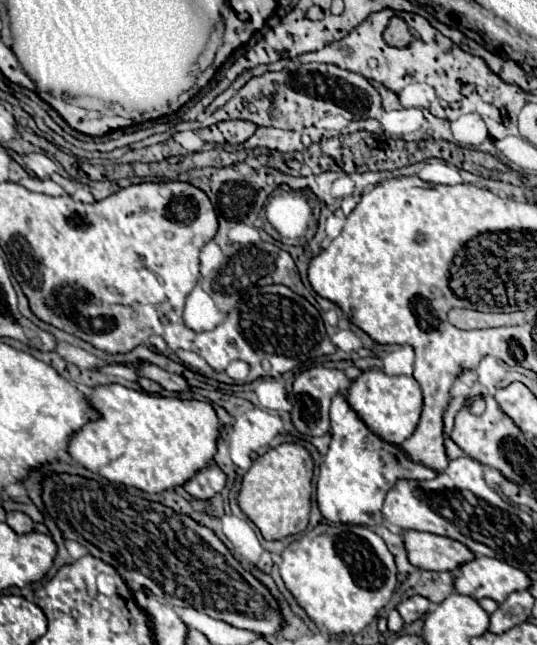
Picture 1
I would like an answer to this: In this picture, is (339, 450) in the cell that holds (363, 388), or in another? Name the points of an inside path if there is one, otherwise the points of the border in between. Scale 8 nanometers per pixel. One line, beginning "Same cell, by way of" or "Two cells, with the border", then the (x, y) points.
Two cells, with the border (345, 393), (346, 400), (348, 400), (350, 406), (354, 408), (358, 416), (376, 436), (390, 444), (400, 445)

